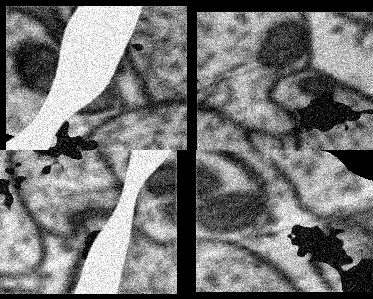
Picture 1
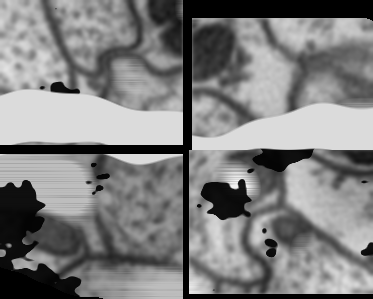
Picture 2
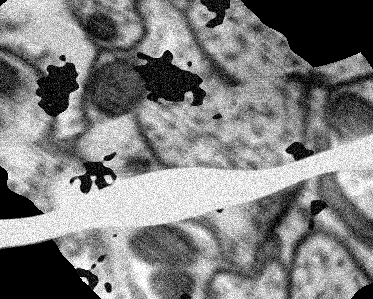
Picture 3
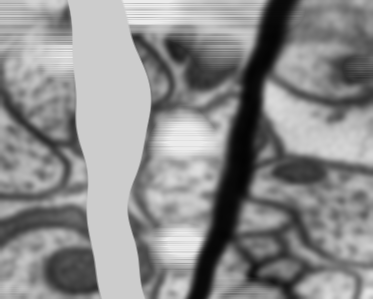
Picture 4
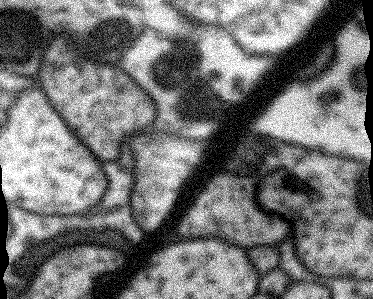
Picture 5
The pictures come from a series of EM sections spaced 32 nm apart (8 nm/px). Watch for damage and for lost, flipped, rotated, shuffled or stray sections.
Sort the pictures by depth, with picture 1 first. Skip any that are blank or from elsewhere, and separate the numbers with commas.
1, 2, 3, 4, 5

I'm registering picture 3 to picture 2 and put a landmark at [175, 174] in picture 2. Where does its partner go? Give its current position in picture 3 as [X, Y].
[214, 135]

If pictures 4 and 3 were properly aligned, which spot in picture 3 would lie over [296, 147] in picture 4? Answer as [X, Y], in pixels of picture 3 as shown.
[88, 50]

